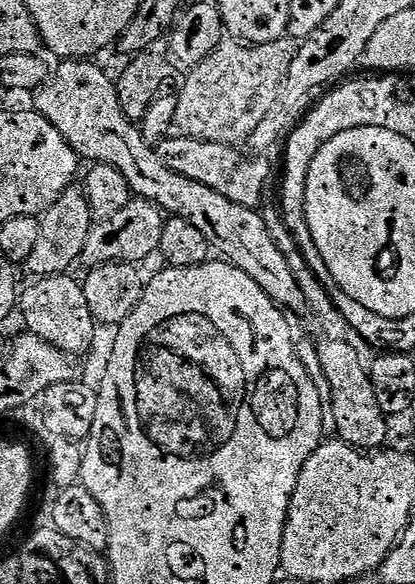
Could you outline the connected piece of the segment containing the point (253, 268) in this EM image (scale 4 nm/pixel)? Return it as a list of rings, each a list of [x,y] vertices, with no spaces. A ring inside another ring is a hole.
[[[64,60],[59,63],[56,75],[49,77],[39,90],[35,91],[34,109],[74,148],[85,163],[101,162],[107,166],[118,168],[126,182],[130,184],[133,195],[145,202],[155,202],[165,215],[175,216],[194,224],[202,236],[213,247],[221,250],[223,257],[237,266],[266,296],[270,296],[277,306],[285,311],[309,309],[306,296],[300,287],[297,271],[292,271],[286,255],[280,251],[278,243],[272,239],[264,218],[259,209],[234,204],[234,200],[226,200],[214,188],[206,188],[206,184],[198,184],[194,180],[186,180],[186,176],[178,176],[166,164],[162,164],[156,155],[153,143],[144,138],[139,125],[132,122],[122,112],[122,104],[118,100],[116,82],[92,60]]]

